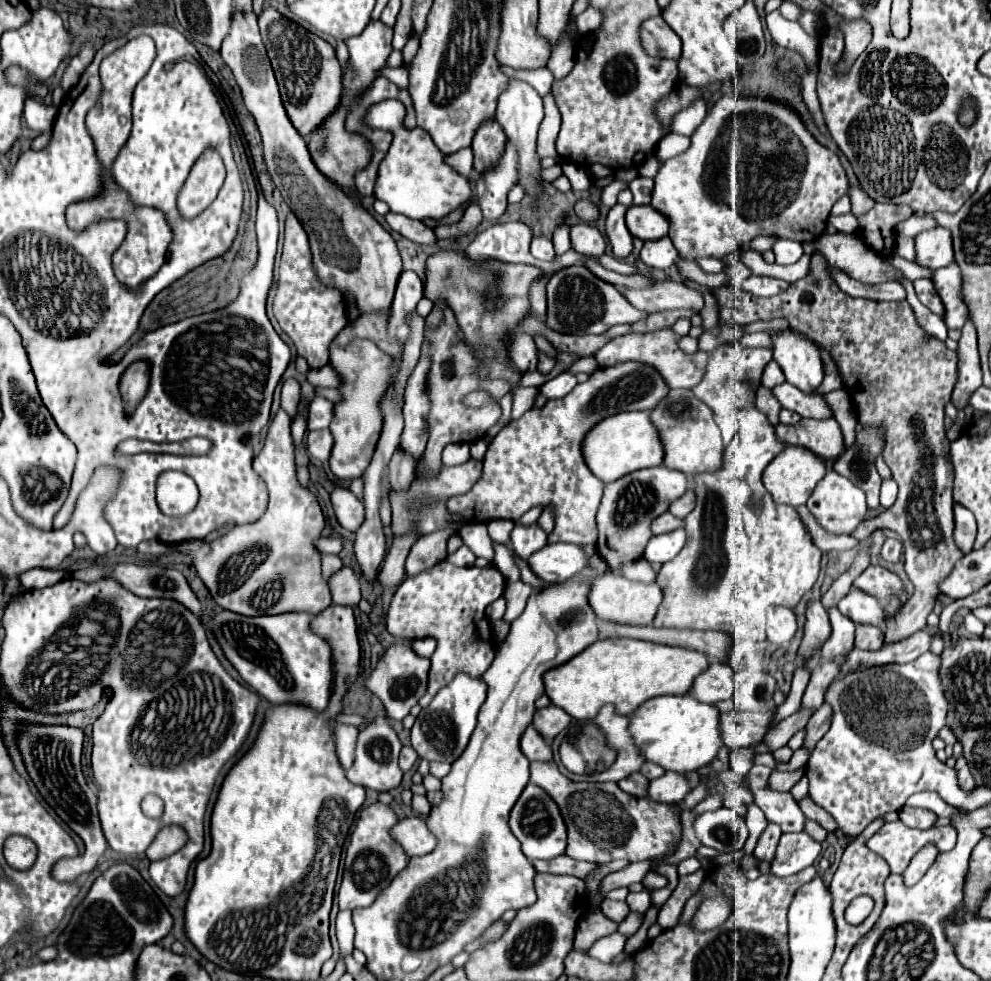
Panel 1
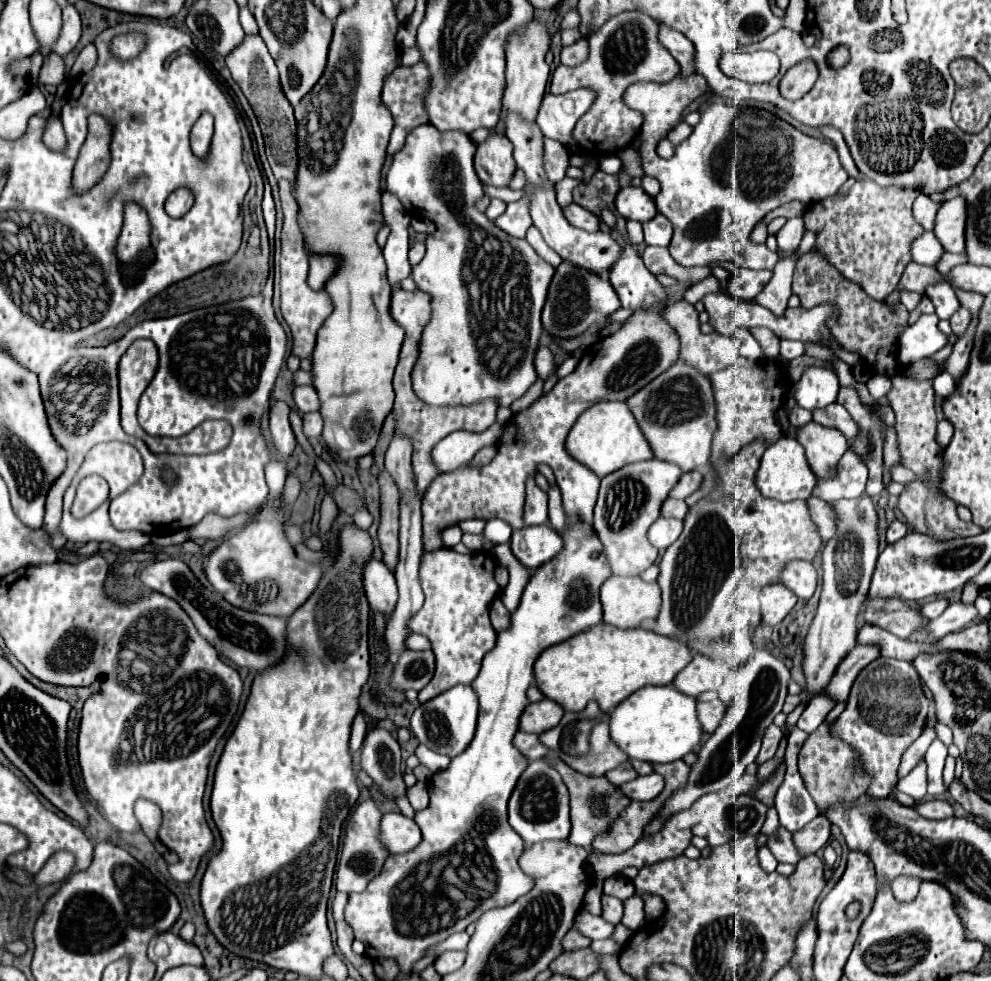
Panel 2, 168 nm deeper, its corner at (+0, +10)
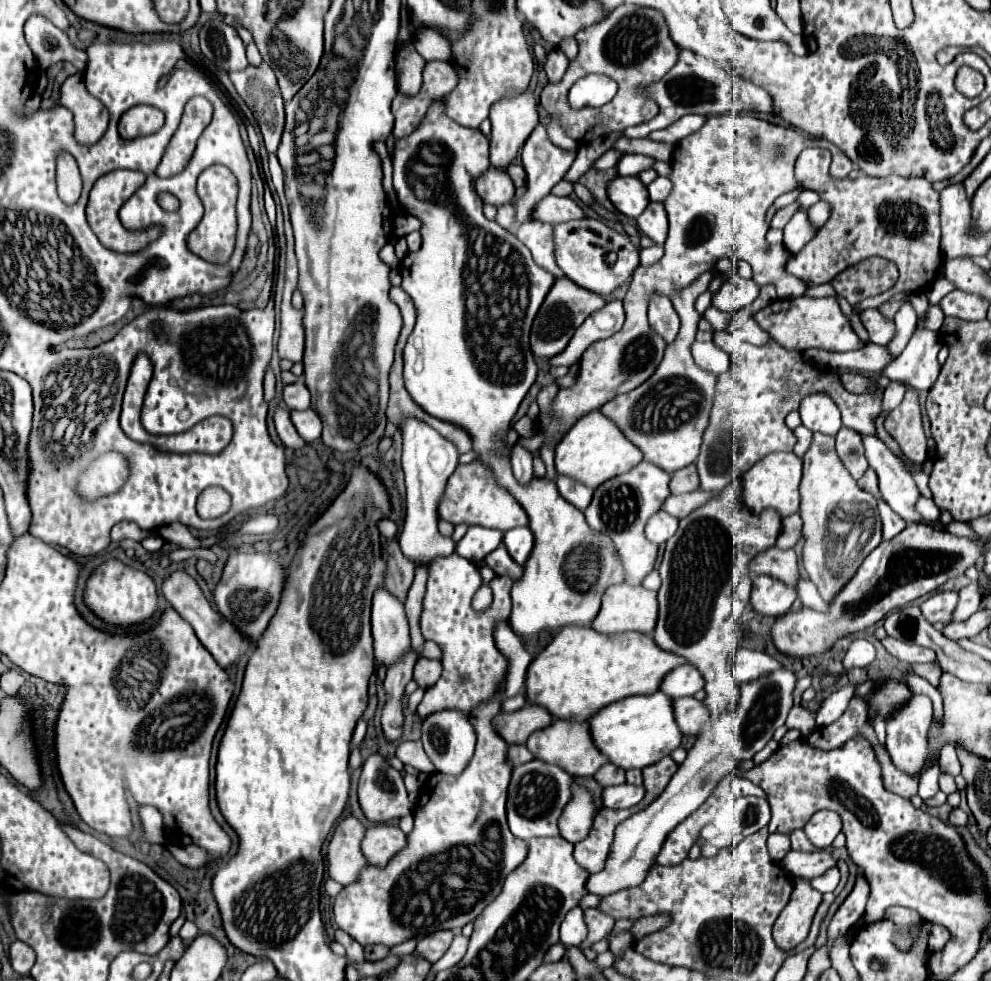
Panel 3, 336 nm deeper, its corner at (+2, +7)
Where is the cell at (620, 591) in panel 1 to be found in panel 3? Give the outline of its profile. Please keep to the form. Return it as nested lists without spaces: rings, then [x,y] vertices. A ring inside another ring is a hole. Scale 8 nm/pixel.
[[[619,583],[609,587],[603,593],[603,603],[601,603],[601,611],[595,617],[595,621],[591,623],[591,627],[599,633],[625,633],[625,631],[639,631],[639,633],[647,633],[653,635],[657,623],[657,593],[649,591],[641,585],[633,587],[627,583]]]

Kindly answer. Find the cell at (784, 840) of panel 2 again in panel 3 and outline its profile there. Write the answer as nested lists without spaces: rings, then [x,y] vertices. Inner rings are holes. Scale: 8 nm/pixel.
[[[791,849],[783,857],[781,865],[791,875],[813,879],[813,877],[823,875],[829,867],[835,867],[837,863],[835,863],[835,859],[831,859],[831,853],[827,849],[823,849],[823,851],[795,851],[795,849]]]

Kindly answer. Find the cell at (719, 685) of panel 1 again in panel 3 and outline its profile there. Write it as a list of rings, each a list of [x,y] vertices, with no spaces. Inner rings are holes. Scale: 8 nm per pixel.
[[[685,663],[681,667],[677,667],[675,671],[671,671],[671,675],[667,675],[667,679],[663,681],[663,691],[667,695],[671,695],[671,699],[679,699],[679,697],[687,697],[687,695],[695,695],[697,691],[701,691],[705,687],[705,679],[699,673],[699,669],[691,663]]]

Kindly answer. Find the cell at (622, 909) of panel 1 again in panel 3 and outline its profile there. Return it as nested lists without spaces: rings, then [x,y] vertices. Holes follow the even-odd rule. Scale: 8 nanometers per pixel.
[[[597,907],[585,909],[585,919],[587,919],[587,925],[589,925],[589,935],[587,935],[587,943],[581,949],[591,947],[599,939],[607,937],[613,931],[613,925],[615,925],[615,919],[611,915],[607,915],[607,913],[603,915],[603,911],[597,909]]]

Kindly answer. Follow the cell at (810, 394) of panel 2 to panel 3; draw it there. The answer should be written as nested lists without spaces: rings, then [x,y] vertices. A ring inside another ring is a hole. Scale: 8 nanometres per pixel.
[[[825,391],[809,393],[807,397],[803,397],[799,415],[801,415],[803,425],[811,431],[819,431],[825,435],[837,435],[837,431],[841,429],[839,409]]]

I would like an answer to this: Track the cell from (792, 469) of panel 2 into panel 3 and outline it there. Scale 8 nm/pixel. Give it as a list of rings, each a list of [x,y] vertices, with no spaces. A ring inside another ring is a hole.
[[[769,453],[759,463],[755,463],[745,475],[743,475],[743,503],[753,511],[759,513],[767,507],[773,507],[781,513],[781,517],[787,517],[799,509],[801,493],[801,467],[803,461],[795,453]]]

